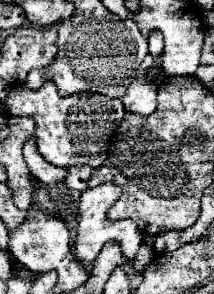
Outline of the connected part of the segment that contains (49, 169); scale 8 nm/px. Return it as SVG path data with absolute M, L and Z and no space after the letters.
M29 138L29 142L25 142L23 146L23 156L25 156L25 162L31 170L31 174L43 182L43 184L61 184L67 176L67 168L57 168L53 164L49 164L39 152L37 152L37 146L35 146L35 138Z

